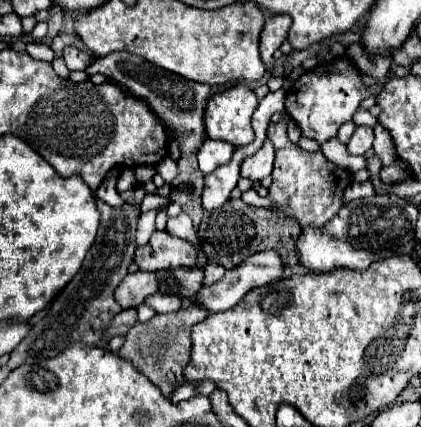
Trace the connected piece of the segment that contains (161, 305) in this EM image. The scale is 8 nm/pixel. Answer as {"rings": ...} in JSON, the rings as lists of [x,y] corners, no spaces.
{"rings":[[[153,293],[145,299],[145,305],[155,309],[155,313],[165,315],[165,313],[175,313],[181,307],[181,299],[175,295],[165,295],[165,293]]]}

